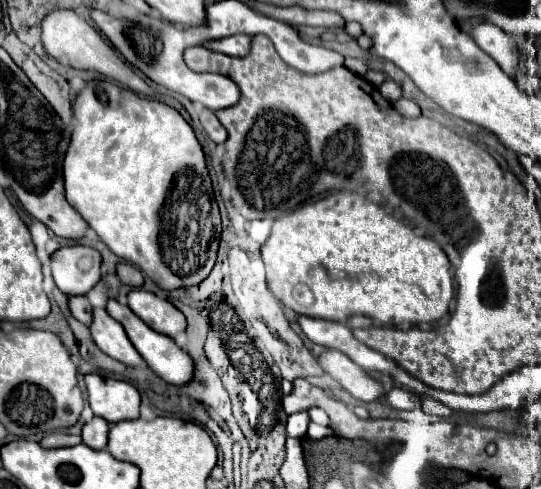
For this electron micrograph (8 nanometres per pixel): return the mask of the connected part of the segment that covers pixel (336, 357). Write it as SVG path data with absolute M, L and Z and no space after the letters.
M325 350L317 358L317 362L333 380L337 380L357 400L373 402L385 394L383 384L371 378L363 368L359 368L353 360L349 360L339 350Z

